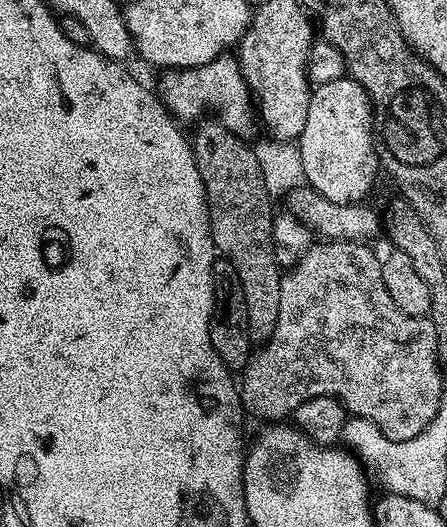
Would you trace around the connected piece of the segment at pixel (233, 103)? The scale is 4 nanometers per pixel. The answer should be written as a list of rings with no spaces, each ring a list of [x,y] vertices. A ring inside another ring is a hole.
[[[224,53],[200,67],[180,67],[168,70],[164,75],[167,76],[163,79],[161,103],[174,118],[176,115],[179,119],[199,121],[210,113],[240,137],[250,136],[250,131],[257,127],[253,96],[243,80],[243,71],[234,54]]]

